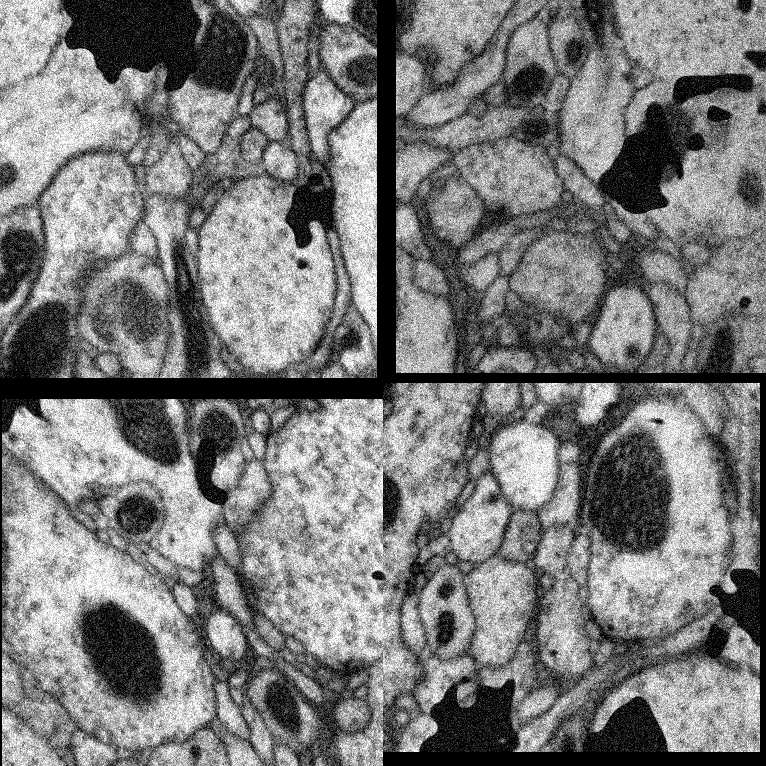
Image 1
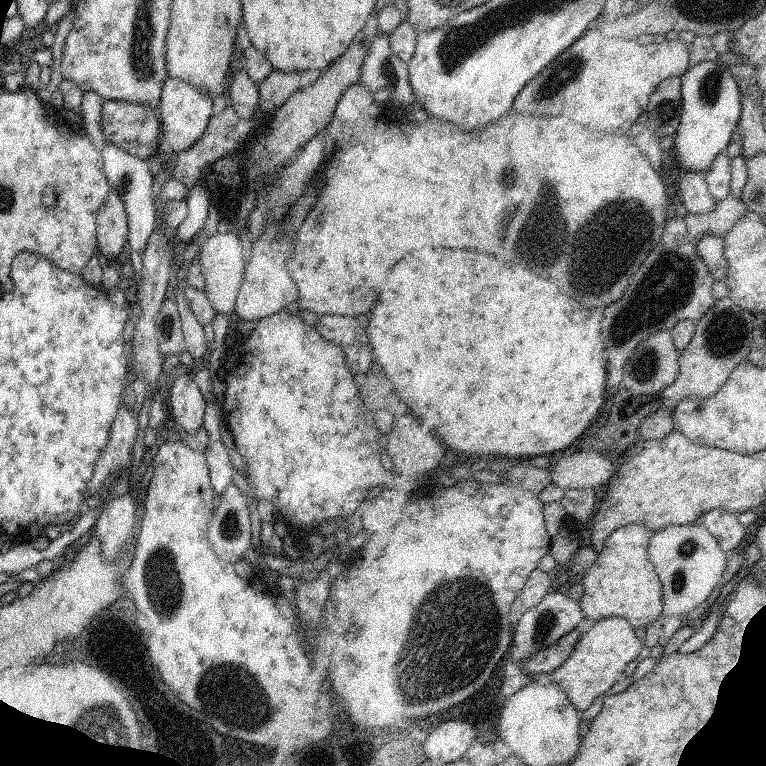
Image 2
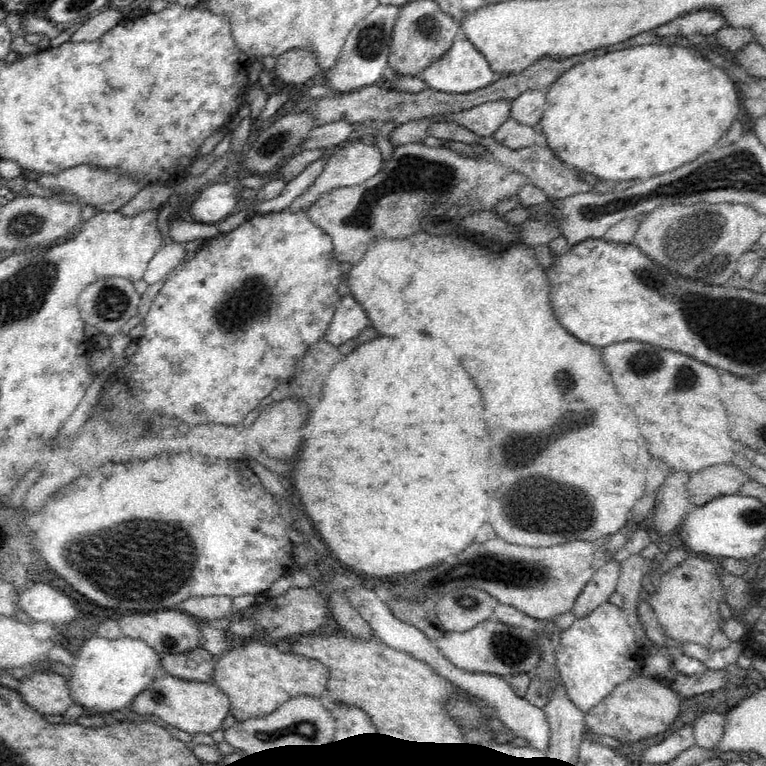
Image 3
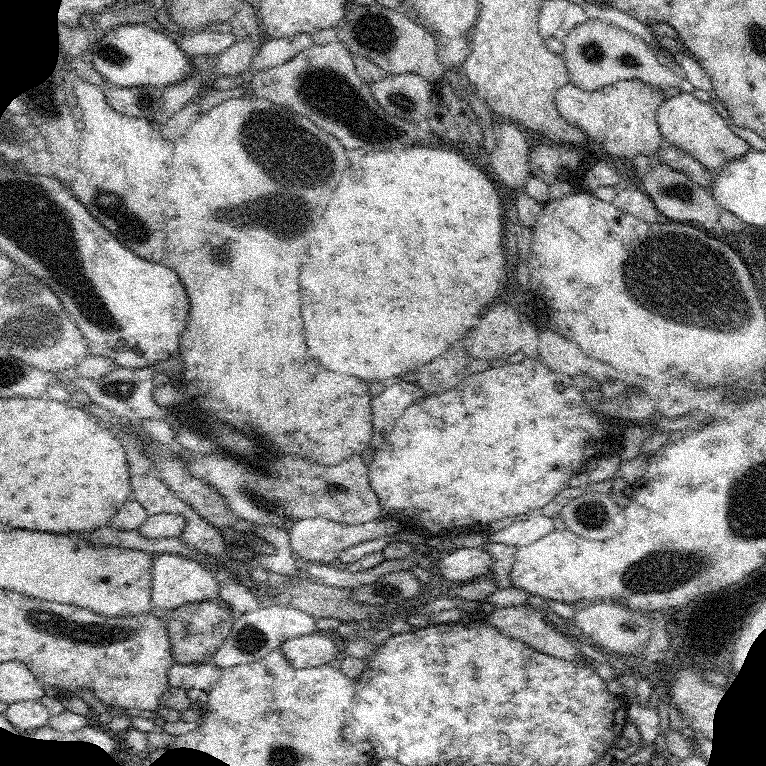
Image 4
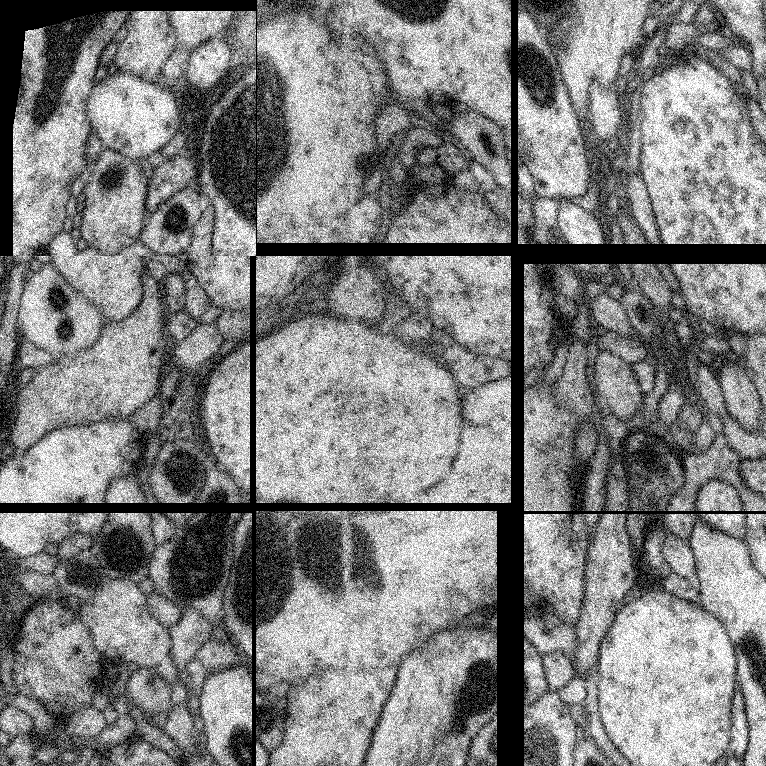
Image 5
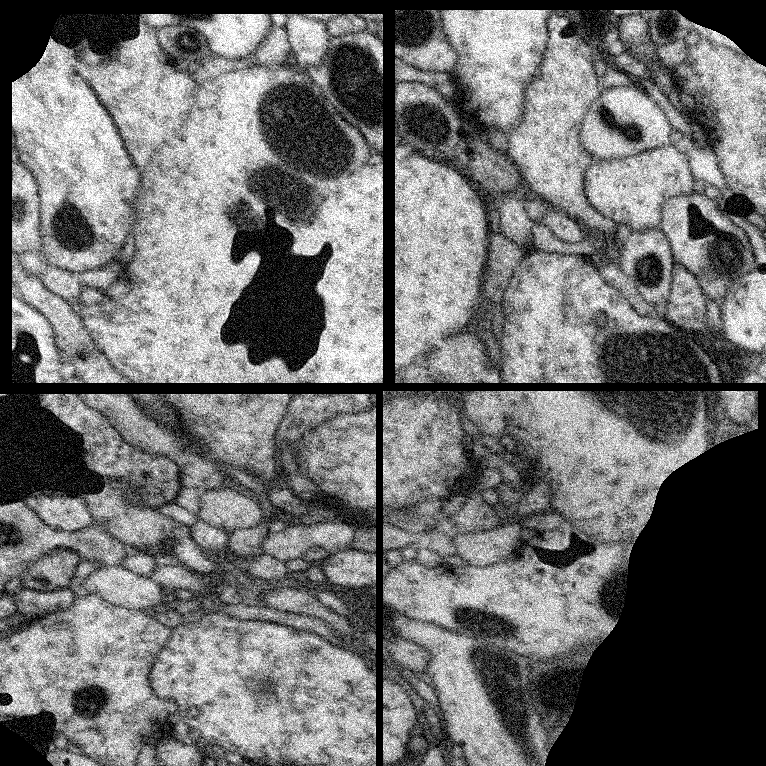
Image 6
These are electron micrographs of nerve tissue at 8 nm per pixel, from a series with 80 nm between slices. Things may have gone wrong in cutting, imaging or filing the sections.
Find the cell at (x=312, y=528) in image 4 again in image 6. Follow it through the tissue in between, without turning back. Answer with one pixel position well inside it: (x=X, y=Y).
(x=225, y=510)

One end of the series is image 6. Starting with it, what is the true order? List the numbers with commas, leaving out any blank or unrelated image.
6, 5, 2, 4, 3, 1

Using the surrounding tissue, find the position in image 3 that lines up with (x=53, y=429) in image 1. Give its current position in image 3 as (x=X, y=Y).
(x=33, y=391)

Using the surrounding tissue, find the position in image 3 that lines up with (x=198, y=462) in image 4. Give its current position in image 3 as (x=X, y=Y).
(x=490, y=184)

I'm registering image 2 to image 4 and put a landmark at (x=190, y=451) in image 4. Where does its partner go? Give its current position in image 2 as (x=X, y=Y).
(x=317, y=130)

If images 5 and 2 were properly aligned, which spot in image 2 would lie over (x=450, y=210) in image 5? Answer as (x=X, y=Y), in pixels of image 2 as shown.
(x=294, y=483)

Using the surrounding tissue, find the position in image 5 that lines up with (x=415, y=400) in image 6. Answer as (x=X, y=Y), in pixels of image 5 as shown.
(x=404, y=285)

